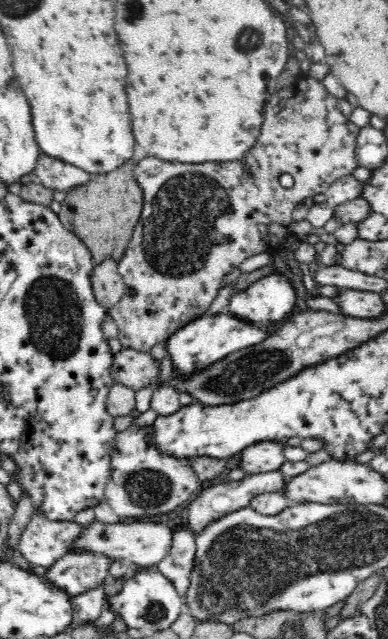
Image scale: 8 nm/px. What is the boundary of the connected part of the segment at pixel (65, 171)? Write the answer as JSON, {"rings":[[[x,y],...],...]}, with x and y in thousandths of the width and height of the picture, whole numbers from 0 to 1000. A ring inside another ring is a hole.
{"rings":[[[113,239],[98,243],[80,271],[108,290],[149,299],[175,299],[186,293],[201,293],[232,283],[237,277],[235,271]]]}

